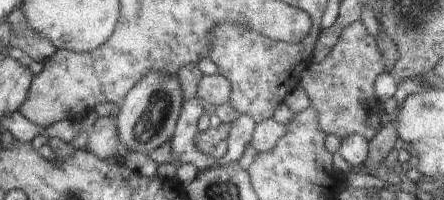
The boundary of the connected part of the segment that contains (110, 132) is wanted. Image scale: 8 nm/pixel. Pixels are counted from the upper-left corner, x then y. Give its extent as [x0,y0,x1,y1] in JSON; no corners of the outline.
[85,116,119,160]

